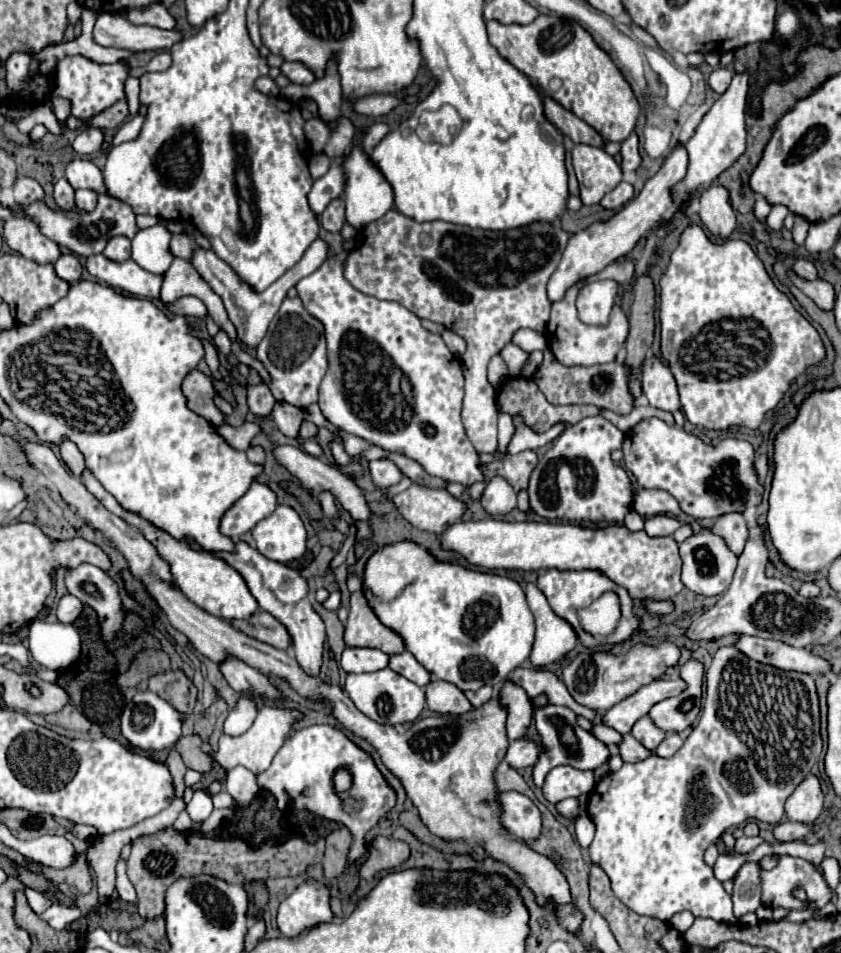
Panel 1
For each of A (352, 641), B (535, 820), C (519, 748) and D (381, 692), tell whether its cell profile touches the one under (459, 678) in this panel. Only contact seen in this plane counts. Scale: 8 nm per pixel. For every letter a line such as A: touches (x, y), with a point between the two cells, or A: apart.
A: touches (379, 619)
B: apart
C: apart
D: apart

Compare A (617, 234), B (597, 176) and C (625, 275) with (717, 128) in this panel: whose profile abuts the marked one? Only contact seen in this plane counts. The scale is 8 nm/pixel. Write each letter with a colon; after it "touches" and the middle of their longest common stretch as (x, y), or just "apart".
A: touches (685, 175)
B: apart
C: apart

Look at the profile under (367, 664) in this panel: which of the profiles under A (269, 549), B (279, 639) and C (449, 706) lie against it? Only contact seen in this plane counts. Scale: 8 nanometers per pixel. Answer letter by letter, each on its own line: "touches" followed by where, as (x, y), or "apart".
A: apart
B: apart
C: apart

